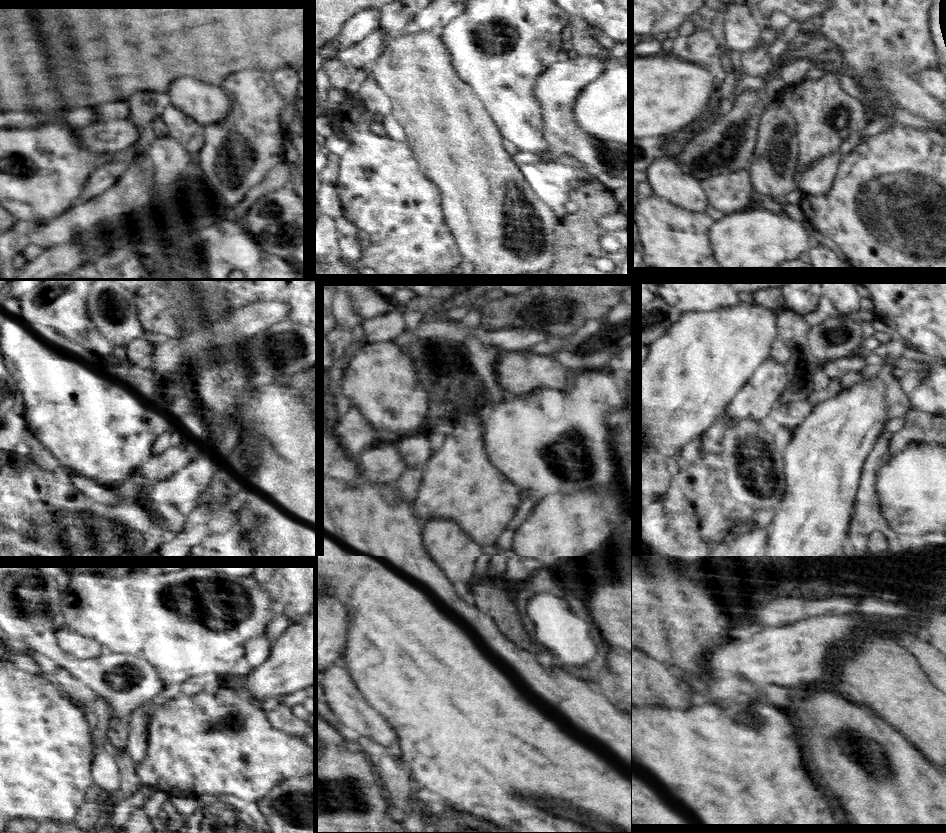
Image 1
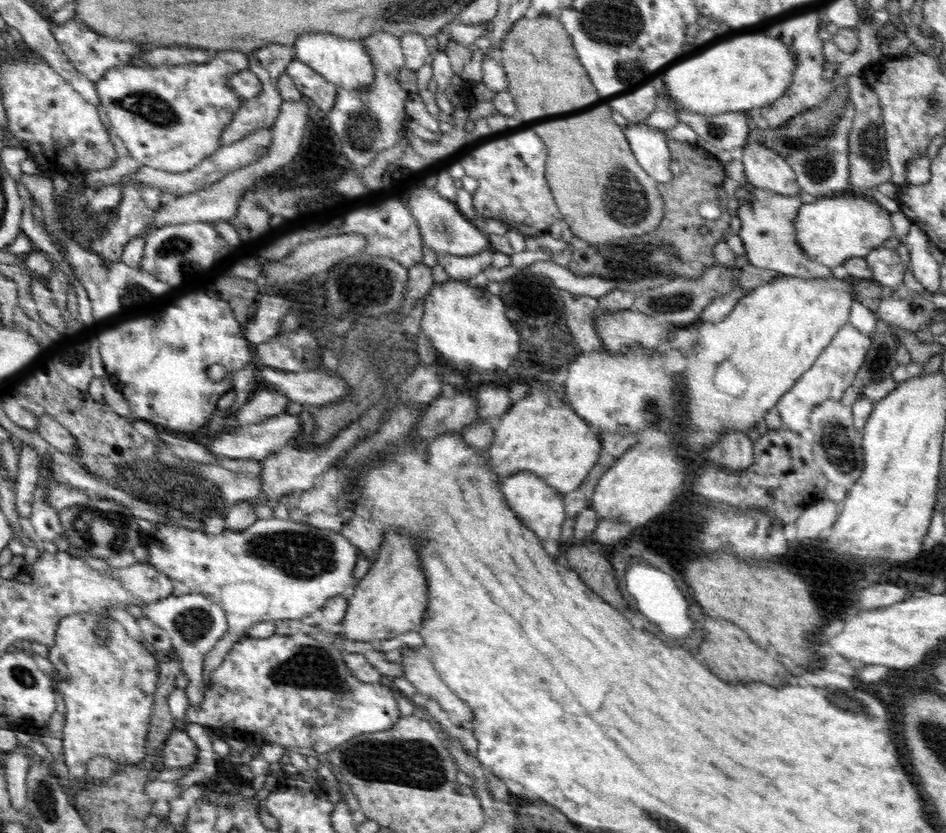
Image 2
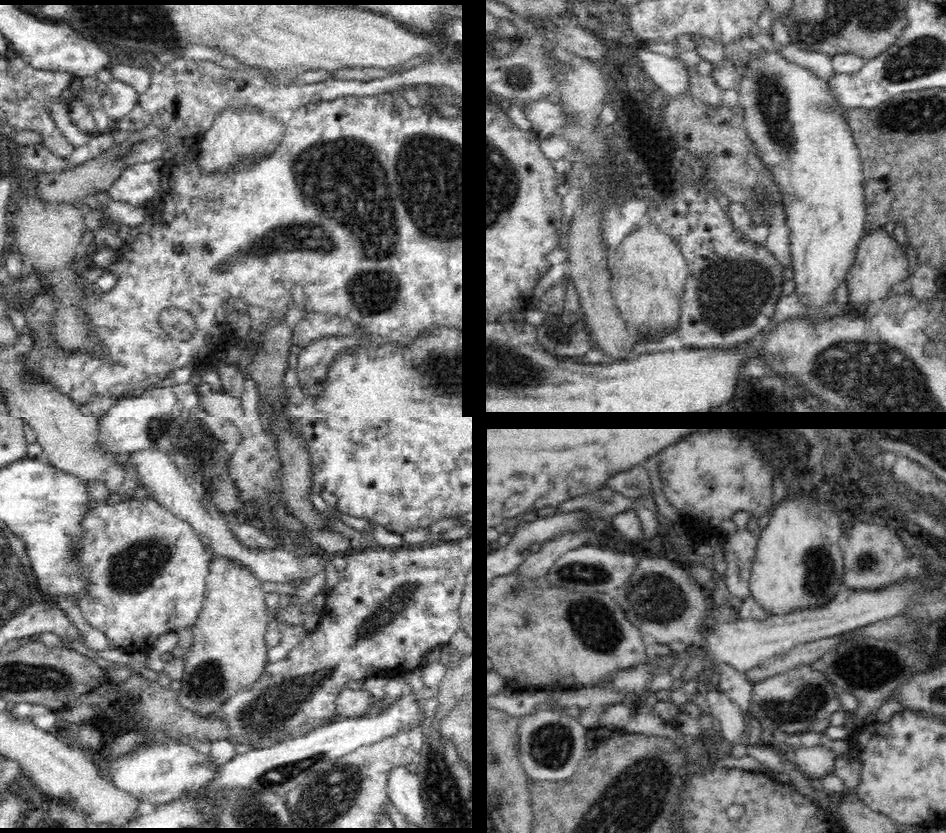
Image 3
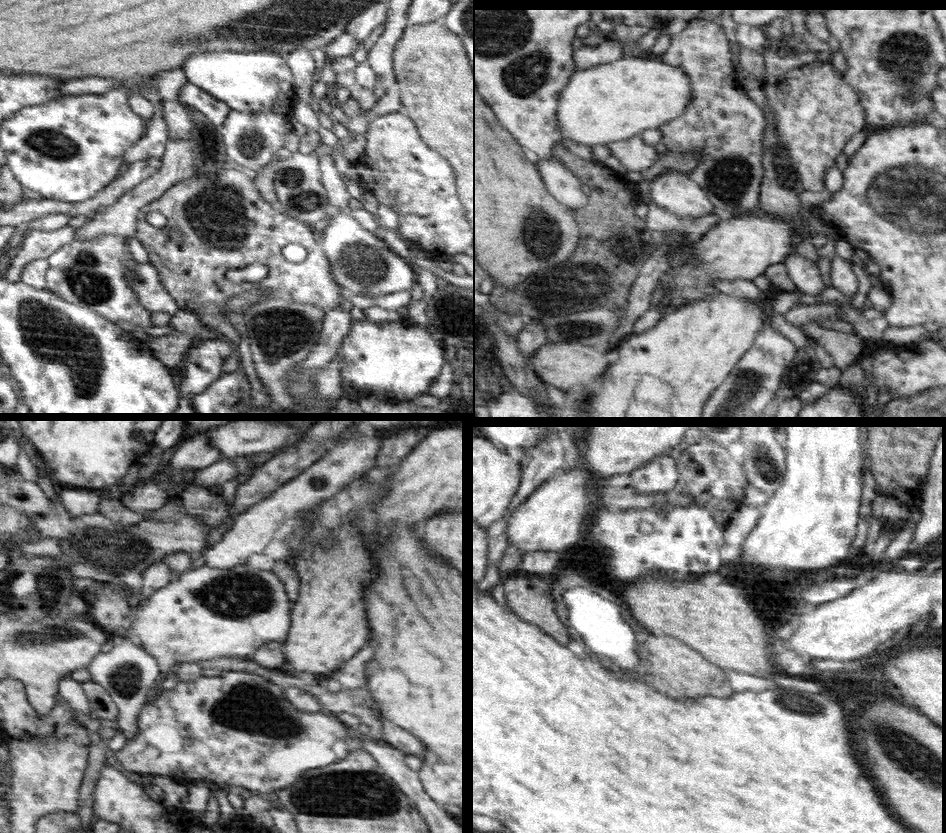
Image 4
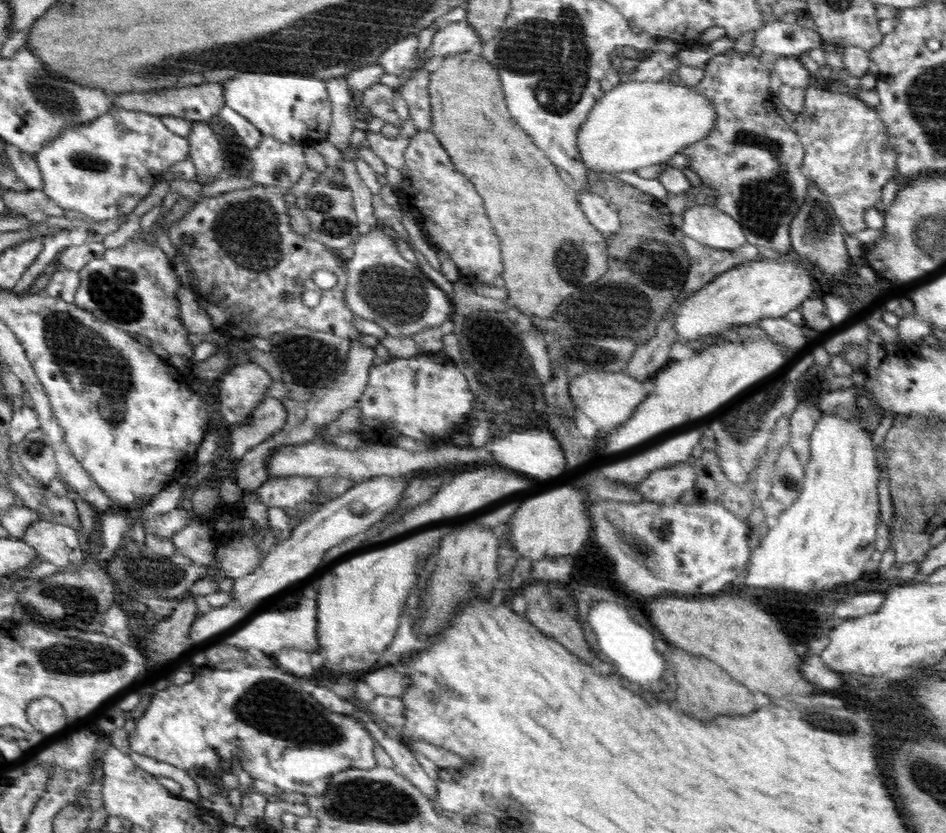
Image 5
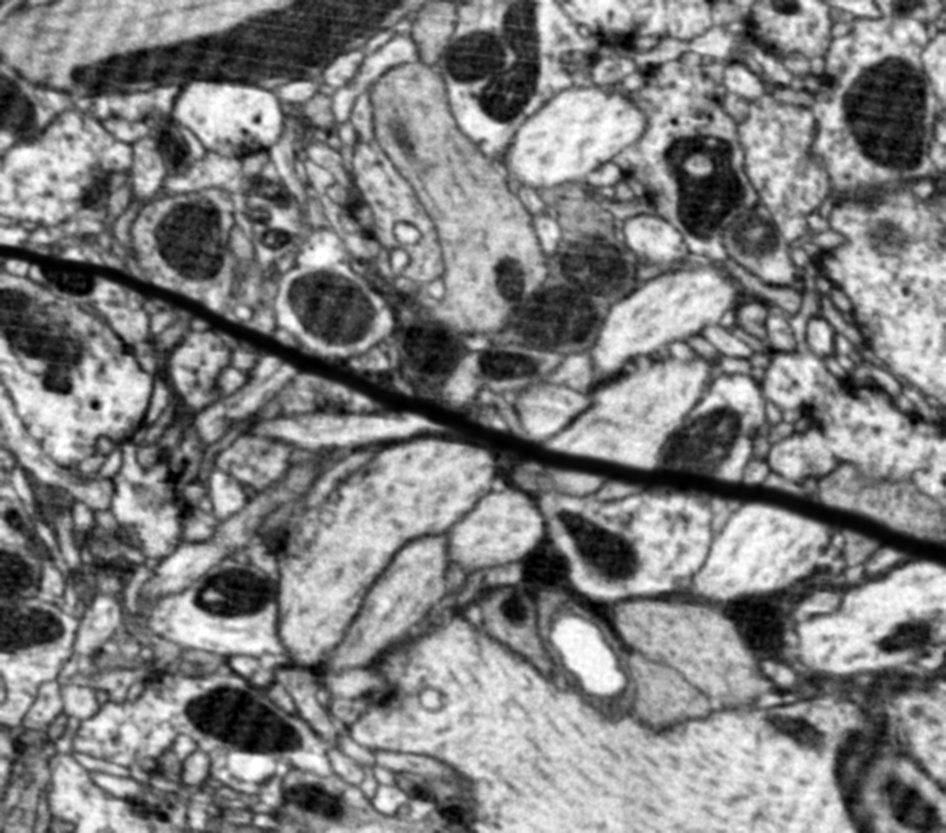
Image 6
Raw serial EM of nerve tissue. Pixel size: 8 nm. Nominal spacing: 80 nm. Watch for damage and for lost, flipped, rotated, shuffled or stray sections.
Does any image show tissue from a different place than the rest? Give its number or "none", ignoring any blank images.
3

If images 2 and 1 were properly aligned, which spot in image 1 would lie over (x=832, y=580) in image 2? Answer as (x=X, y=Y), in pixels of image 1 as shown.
(x=743, y=597)

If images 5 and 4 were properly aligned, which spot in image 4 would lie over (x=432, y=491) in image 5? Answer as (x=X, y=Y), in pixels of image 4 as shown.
(x=392, y=461)

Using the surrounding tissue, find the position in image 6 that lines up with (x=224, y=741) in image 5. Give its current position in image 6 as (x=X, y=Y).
(x=174, y=744)

